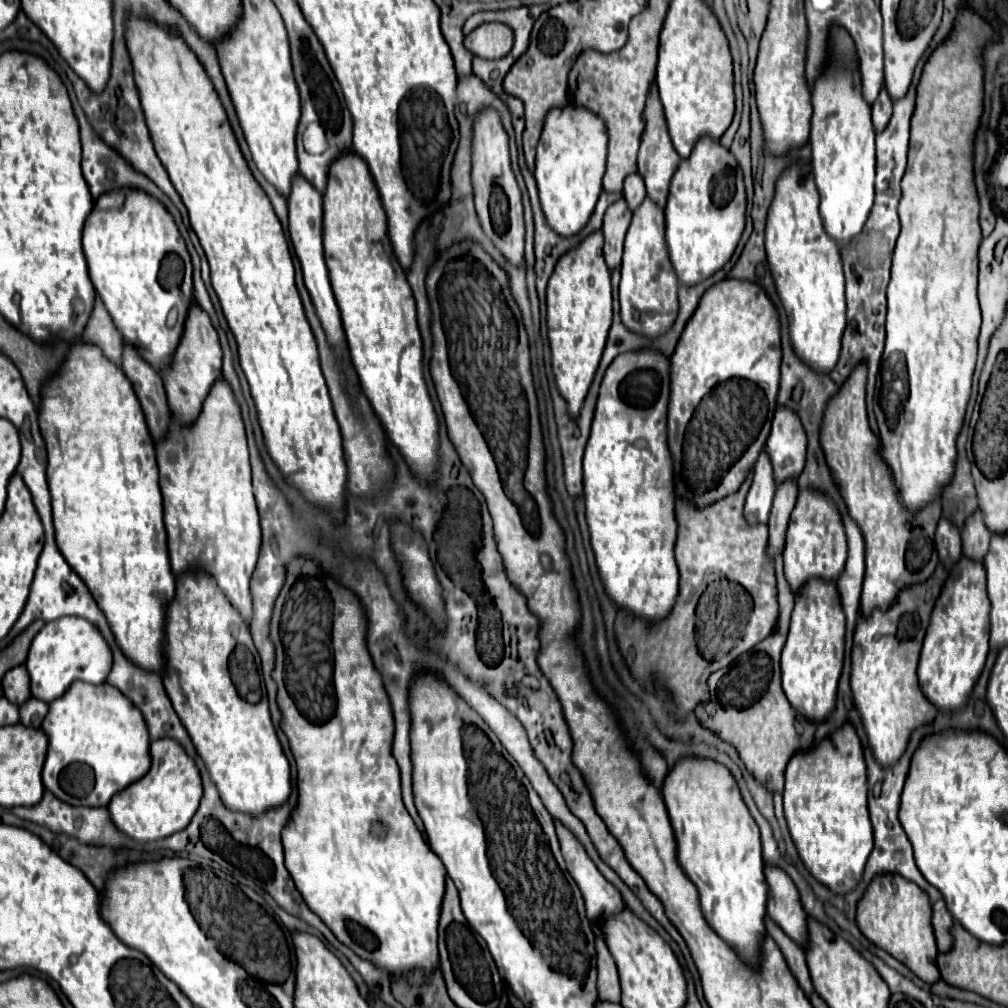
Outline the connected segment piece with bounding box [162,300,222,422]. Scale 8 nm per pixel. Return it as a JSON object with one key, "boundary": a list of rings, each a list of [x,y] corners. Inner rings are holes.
{"boundary":[[[194,300],[194,308],[190,310],[190,316],[186,318],[182,340],[178,342],[178,348],[174,352],[174,364],[168,364],[168,368],[162,370],[168,404],[172,412],[178,416],[178,420],[182,422],[196,420],[196,416],[202,410],[202,400],[206,398],[206,394],[210,392],[212,384],[218,378],[222,378],[222,350],[218,342],[218,332],[214,330],[208,314]]]}

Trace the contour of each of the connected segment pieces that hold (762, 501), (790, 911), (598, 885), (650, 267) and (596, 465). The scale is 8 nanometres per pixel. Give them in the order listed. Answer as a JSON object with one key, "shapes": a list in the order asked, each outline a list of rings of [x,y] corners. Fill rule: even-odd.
{"shapes":[[[[766,450],[760,452],[758,462],[754,466],[754,482],[750,486],[748,498],[746,498],[746,520],[750,524],[768,522],[772,500],[774,500],[776,484],[774,484],[774,470],[770,468],[770,460],[766,460]]],[[[764,864],[764,876],[768,884],[768,916],[802,948],[808,944],[806,934],[806,912],[800,904],[798,890],[792,878],[778,866]]],[[[554,820],[554,822],[556,822],[556,832],[558,832],[562,856],[566,860],[566,868],[570,868],[570,876],[574,876],[574,882],[578,884],[578,888],[580,888],[580,892],[584,896],[586,916],[590,916],[592,922],[600,922],[604,916],[620,912],[624,908],[620,892],[598,872],[596,864],[590,860],[590,856],[586,856],[586,850],[582,848],[582,844],[578,844],[578,838],[564,824],[560,824],[560,820]]],[[[646,198],[646,202],[642,202],[638,206],[638,212],[632,212],[632,222],[630,222],[630,228],[628,228],[628,234],[626,234],[626,242],[624,242],[624,258],[622,258],[622,280],[620,280],[620,314],[622,314],[622,322],[632,330],[632,332],[640,332],[640,334],[646,334],[646,336],[658,336],[662,332],[666,332],[674,320],[676,320],[676,314],[678,314],[678,278],[674,276],[674,268],[670,268],[670,258],[666,256],[668,248],[666,248],[666,238],[664,238],[664,210],[658,208],[650,198]]],[[[642,348],[642,350],[632,350],[618,354],[612,364],[608,366],[602,386],[600,386],[600,396],[594,412],[594,422],[592,422],[592,432],[586,444],[584,452],[584,498],[586,498],[586,520],[590,528],[590,538],[592,538],[592,548],[596,554],[596,564],[600,570],[600,578],[606,586],[606,592],[614,600],[616,606],[628,608],[638,616],[644,616],[646,620],[660,620],[664,618],[670,608],[674,606],[676,594],[678,594],[678,568],[674,560],[674,544],[676,544],[676,518],[674,518],[674,468],[670,468],[670,450],[666,444],[666,416],[668,416],[668,400],[670,400],[670,358],[664,356],[658,350],[652,348]]]]}

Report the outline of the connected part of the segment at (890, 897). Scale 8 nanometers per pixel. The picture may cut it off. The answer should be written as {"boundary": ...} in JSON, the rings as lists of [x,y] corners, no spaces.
{"boundary":[[[876,876],[876,880],[868,884],[864,896],[856,906],[856,924],[862,930],[862,934],[876,946],[890,952],[896,960],[904,962],[918,978],[922,978],[928,984],[940,978],[940,972],[936,968],[938,948],[932,934],[930,916],[930,898],[924,890],[920,890],[904,876]]]}

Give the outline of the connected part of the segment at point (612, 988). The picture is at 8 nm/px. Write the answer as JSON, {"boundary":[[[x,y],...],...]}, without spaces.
{"boundary":[[[596,936],[594,944],[598,948],[598,998],[620,1002],[620,980],[618,980],[618,968],[614,964],[614,958],[610,956],[600,936]]]}

